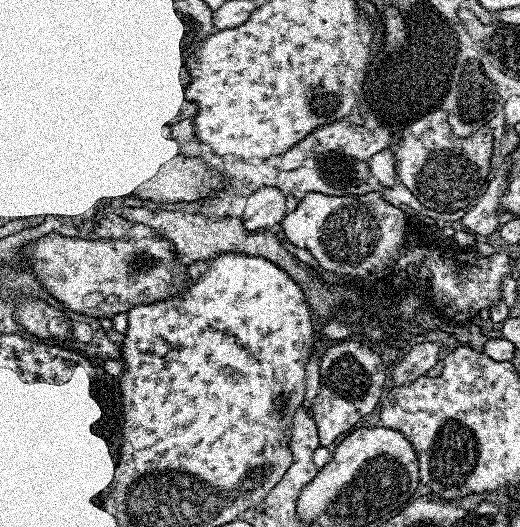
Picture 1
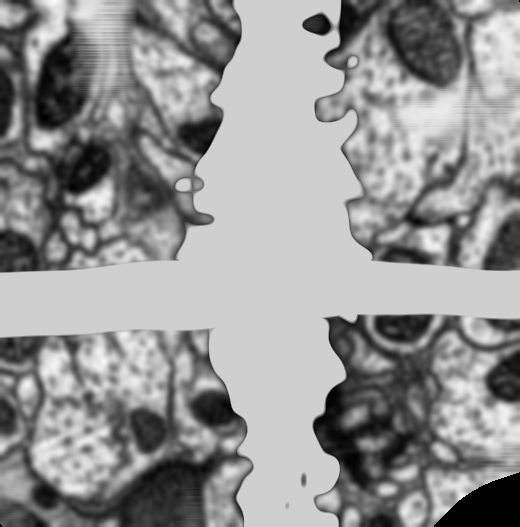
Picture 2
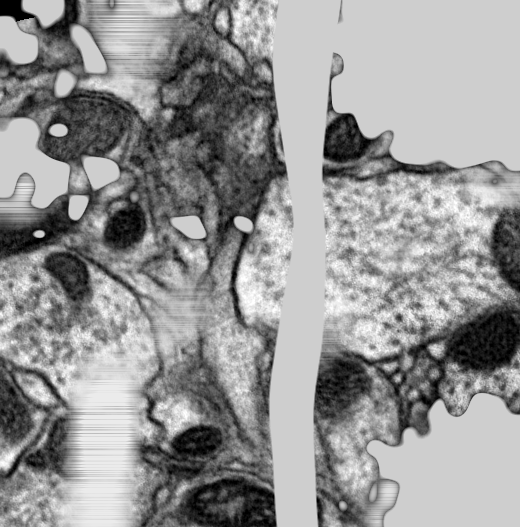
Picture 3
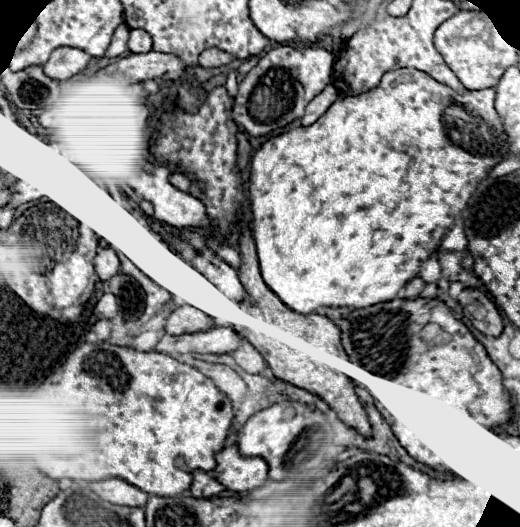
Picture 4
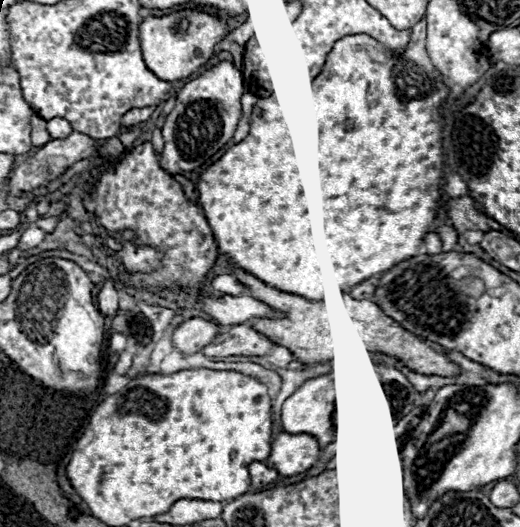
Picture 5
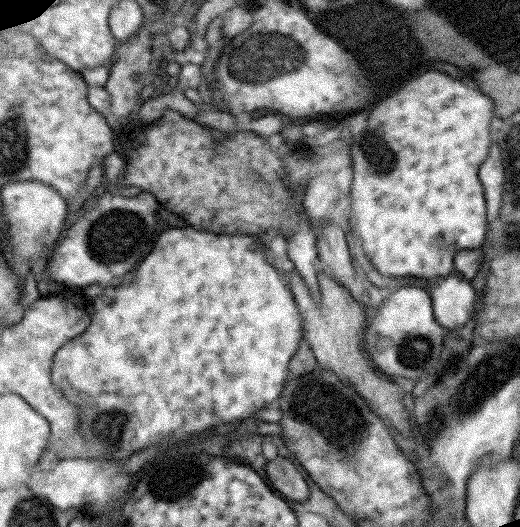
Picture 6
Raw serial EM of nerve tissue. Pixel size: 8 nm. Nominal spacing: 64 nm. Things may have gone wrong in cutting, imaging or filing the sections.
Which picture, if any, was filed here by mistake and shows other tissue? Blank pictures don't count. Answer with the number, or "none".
none

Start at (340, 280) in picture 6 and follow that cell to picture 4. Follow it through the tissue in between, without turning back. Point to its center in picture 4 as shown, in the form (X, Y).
(221, 339)

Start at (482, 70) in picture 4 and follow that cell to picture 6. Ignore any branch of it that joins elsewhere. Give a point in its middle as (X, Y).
(8, 438)

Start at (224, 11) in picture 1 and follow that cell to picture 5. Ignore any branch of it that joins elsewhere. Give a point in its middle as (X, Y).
(185, 510)

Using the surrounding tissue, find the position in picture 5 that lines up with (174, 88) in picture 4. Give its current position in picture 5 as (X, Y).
(103, 158)

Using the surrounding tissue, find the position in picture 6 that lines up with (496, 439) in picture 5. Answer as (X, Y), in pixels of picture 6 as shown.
(472, 452)

